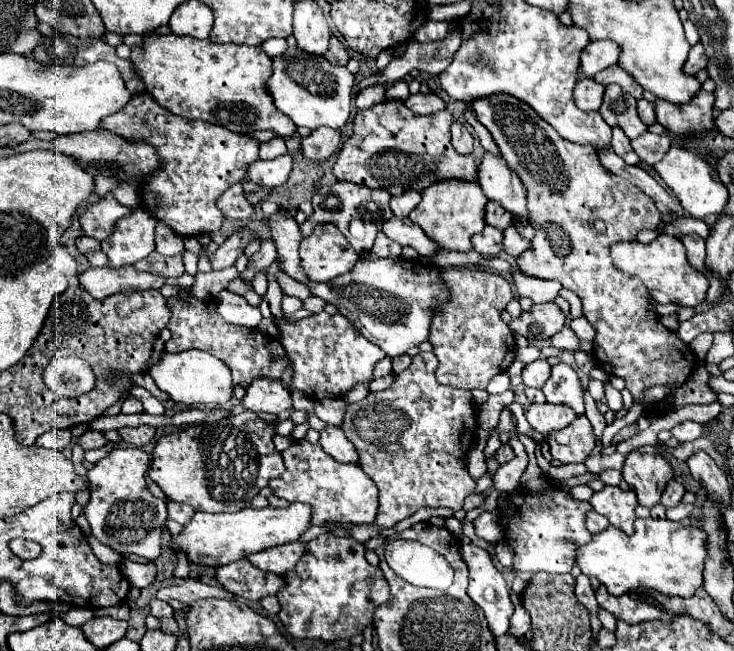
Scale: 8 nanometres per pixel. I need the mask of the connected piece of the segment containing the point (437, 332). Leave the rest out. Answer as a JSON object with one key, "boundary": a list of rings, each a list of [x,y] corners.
{"boundary":[[[451,267],[443,269],[439,273],[439,279],[443,279],[445,287],[451,291],[451,299],[439,307],[431,319],[431,331],[429,331],[429,343],[433,345],[433,353],[439,359],[437,367],[437,381],[441,385],[451,385],[459,389],[487,389],[487,383],[503,373],[513,361],[515,361],[515,337],[511,329],[501,321],[499,313],[507,307],[507,303],[513,299],[513,289],[509,281],[505,281],[499,273],[485,271],[485,269],[469,269],[469,267]]]}

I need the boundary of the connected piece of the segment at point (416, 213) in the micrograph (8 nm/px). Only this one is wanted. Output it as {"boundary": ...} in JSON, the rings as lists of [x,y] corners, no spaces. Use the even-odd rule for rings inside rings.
{"boundary":[[[443,179],[421,191],[421,203],[411,211],[409,219],[417,223],[431,239],[449,251],[471,251],[471,235],[485,227],[485,205],[487,197],[477,181]]]}

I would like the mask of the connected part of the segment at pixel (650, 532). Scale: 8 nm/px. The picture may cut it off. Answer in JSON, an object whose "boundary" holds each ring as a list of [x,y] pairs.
{"boundary":[[[635,519],[635,533],[633,535],[625,535],[623,531],[619,531],[617,527],[609,525],[607,529],[603,529],[601,533],[595,533],[591,543],[583,545],[577,549],[575,555],[575,563],[579,565],[581,573],[587,577],[597,577],[601,585],[607,587],[607,591],[611,595],[623,595],[631,589],[655,589],[655,591],[663,591],[665,595],[679,595],[679,597],[691,597],[695,593],[695,589],[699,589],[703,585],[703,565],[707,559],[707,535],[691,525],[685,527],[681,523],[669,521],[669,519]]]}

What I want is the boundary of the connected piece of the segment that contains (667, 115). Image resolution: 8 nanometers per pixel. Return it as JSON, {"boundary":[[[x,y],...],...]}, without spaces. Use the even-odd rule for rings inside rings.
{"boundary":[[[699,91],[691,103],[683,107],[667,103],[665,99],[655,101],[657,121],[667,129],[667,135],[679,143],[679,139],[691,139],[691,135],[703,135],[703,131],[715,129],[713,125],[713,93]]]}

